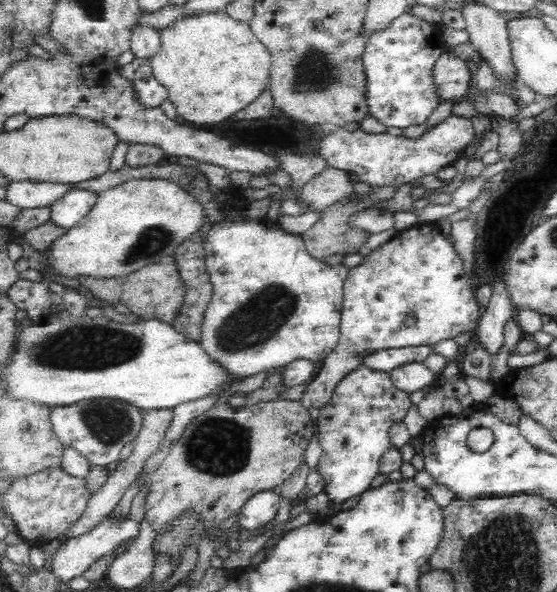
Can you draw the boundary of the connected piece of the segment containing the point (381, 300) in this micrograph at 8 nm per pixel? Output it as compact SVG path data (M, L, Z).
M438 223L398 231L394 239L366 255L358 267L348 271L338 345L324 357L316 379L306 387L300 403L306 409L326 407L338 383L352 371L364 367L370 355L402 347L432 347L460 333L472 333L482 315L478 313L476 295L472 295L466 279L462 255L442 235Z

